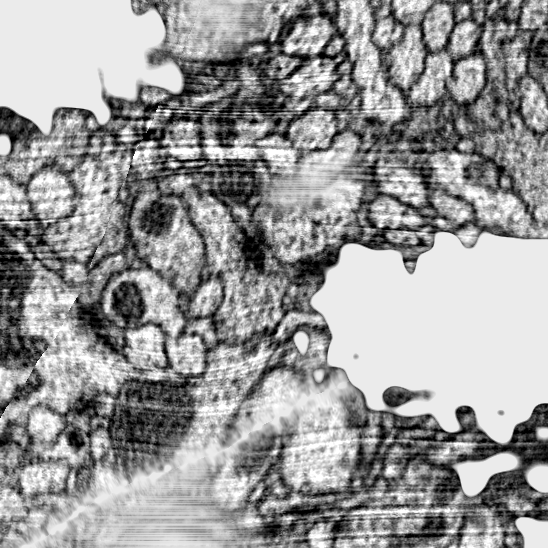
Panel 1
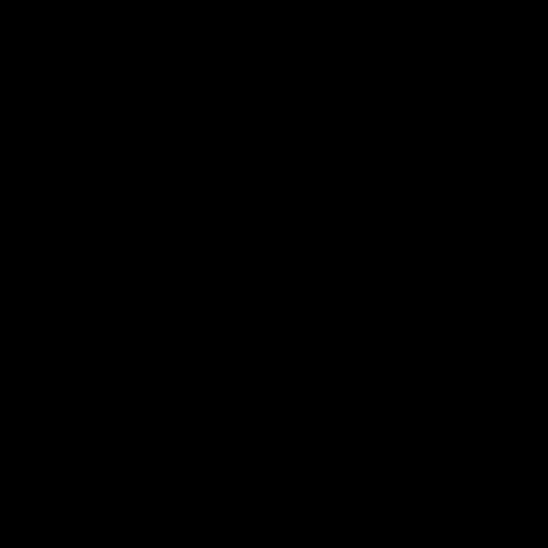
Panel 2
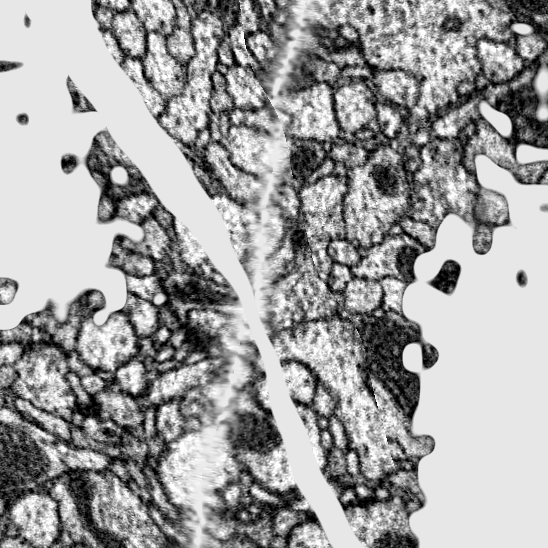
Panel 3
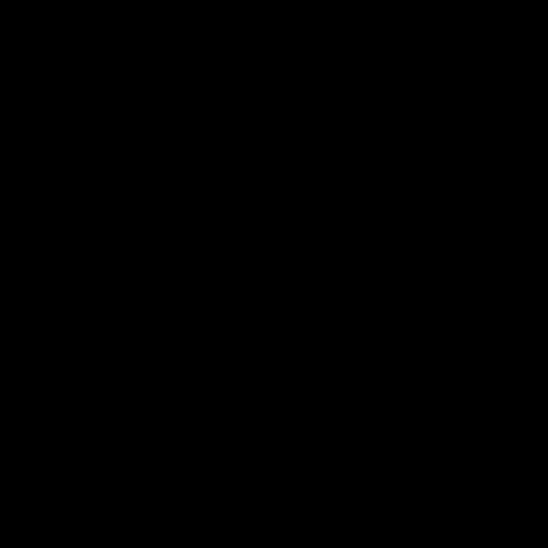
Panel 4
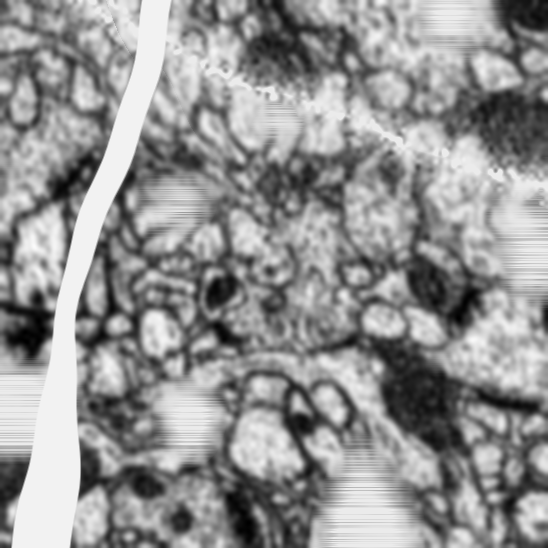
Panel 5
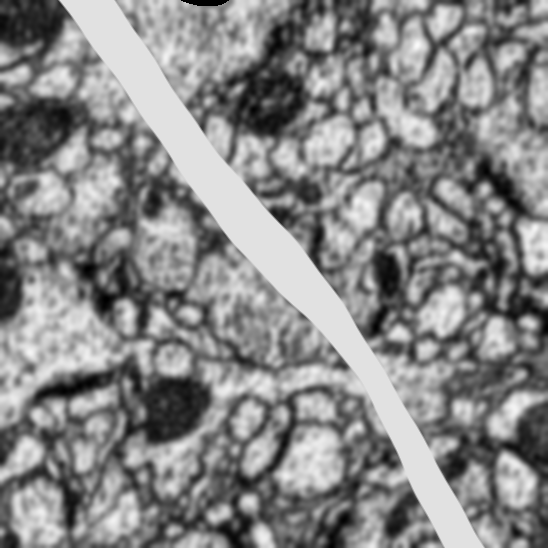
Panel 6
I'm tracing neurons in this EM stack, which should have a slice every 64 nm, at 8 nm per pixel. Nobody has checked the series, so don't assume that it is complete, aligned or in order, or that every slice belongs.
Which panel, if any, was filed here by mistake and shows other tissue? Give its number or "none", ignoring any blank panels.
none

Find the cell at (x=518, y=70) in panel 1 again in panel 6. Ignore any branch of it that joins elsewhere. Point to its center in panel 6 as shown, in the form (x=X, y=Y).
(x=508, y=60)

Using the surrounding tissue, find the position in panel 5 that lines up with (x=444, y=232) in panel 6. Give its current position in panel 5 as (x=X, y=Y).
(x=167, y=253)

